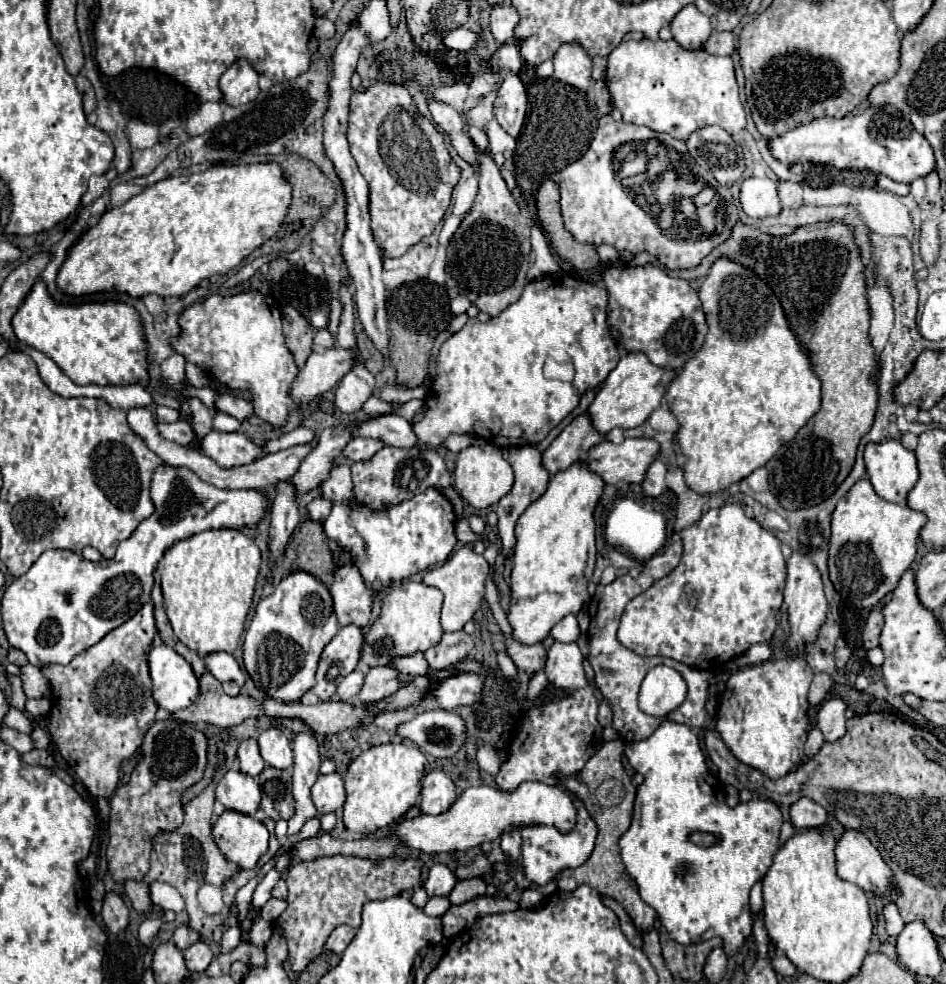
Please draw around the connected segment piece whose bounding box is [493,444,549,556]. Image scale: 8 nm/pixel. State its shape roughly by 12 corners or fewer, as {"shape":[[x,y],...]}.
{"shape":[[537,444],[505,448],[515,472],[493,506],[503,554],[515,546],[519,516],[547,490],[549,472]]}

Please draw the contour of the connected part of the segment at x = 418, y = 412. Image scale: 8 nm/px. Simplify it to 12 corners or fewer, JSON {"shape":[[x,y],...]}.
{"shape":[[411,400],[395,412],[411,424],[423,418],[423,400]]}

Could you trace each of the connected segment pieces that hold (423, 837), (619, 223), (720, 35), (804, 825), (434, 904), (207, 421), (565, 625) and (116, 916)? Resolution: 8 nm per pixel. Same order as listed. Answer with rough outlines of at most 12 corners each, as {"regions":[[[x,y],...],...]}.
{"regions":[[[545,782],[467,788],[447,812],[387,834],[433,854],[479,846],[513,826],[567,834],[577,808]],[[609,114],[587,152],[559,172],[565,228],[577,242],[649,252],[695,268],[729,232],[687,242],[615,178],[623,142],[657,138]],[[713,32],[705,50],[715,56],[731,56],[735,38],[731,32]],[[801,798],[791,804],[791,824],[801,830],[819,828],[827,812]],[[429,898],[423,912],[427,916],[443,916],[451,902],[449,898]],[[183,398],[193,412],[193,430],[199,438],[213,430],[209,408],[193,398]],[[569,614],[551,630],[555,640],[579,638],[577,616]],[[107,892],[103,922],[111,934],[127,928],[125,900]]]}

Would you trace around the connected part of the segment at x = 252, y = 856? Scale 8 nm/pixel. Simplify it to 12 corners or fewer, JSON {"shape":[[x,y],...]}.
{"shape":[[225,810],[213,840],[239,868],[255,868],[269,832],[253,816]]}

